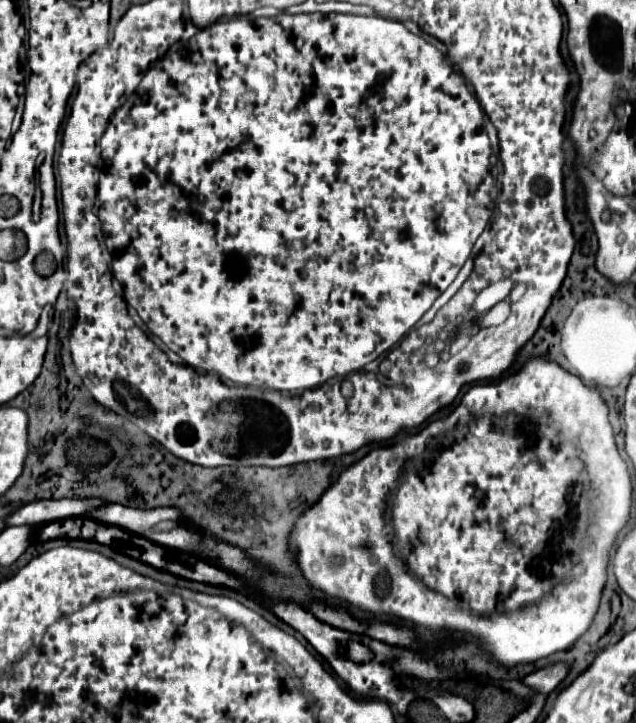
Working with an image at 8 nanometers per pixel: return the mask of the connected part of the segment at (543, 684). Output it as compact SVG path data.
M553 664L525 676L521 682L535 692L551 692L567 676L567 672L569 672L567 664Z

